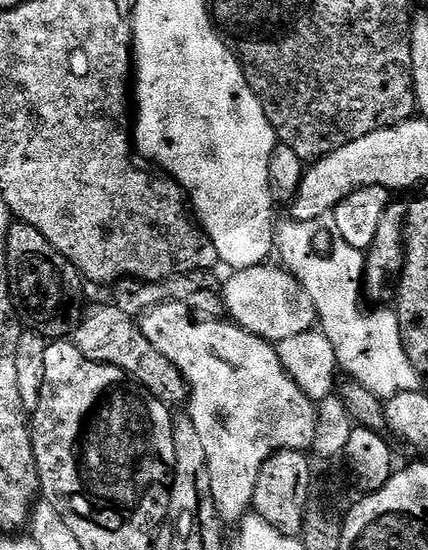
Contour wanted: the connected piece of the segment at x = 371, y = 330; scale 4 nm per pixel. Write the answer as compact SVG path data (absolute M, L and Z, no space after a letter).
M287 219L277 222L275 229L275 254L279 264L287 270L292 277L298 279L303 289L314 300L316 316L318 320L319 330L328 337L328 341L332 343L334 353L337 357L339 368L344 370L351 376L357 384L369 387L375 386L376 375L380 371L380 367L384 371L396 371L400 365L402 367L408 365L408 354L404 350L404 340L401 337L401 324L398 323L398 317L394 316L393 308L376 309L374 311L366 311L362 305L363 282L362 273L359 268L348 271L345 263L338 259L324 259L318 253L318 245L312 239L311 224L309 222L297 221L295 219Z

